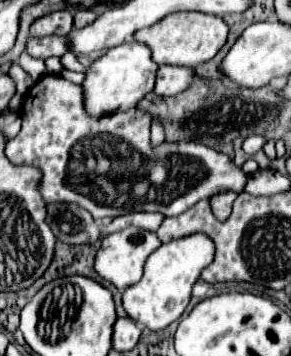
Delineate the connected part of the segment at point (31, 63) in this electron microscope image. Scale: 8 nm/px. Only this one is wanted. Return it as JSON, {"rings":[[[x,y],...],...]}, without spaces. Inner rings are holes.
{"rings":[[[26,51],[20,55],[20,59],[24,59],[21,64],[22,68],[28,72],[35,81],[38,81],[46,73],[44,60],[31,57]]]}

